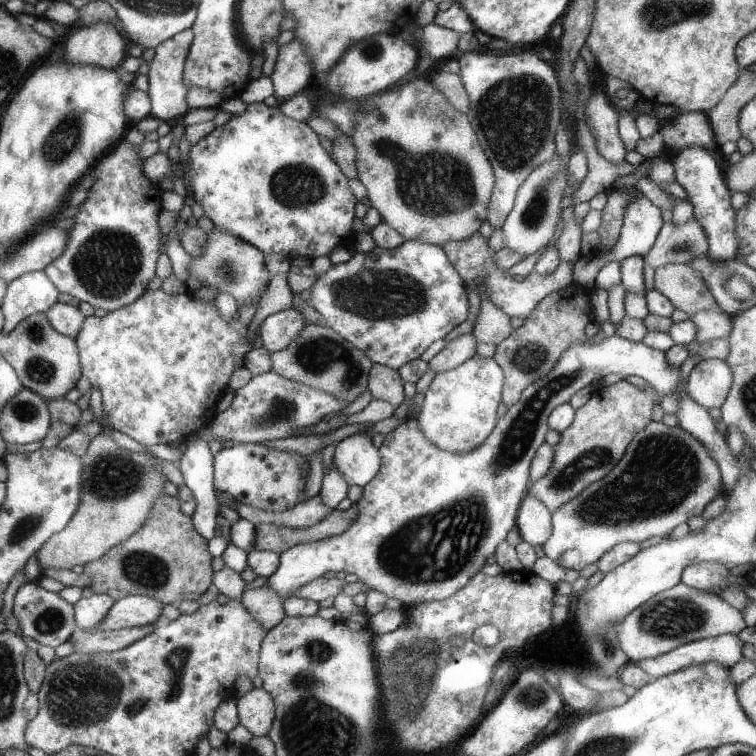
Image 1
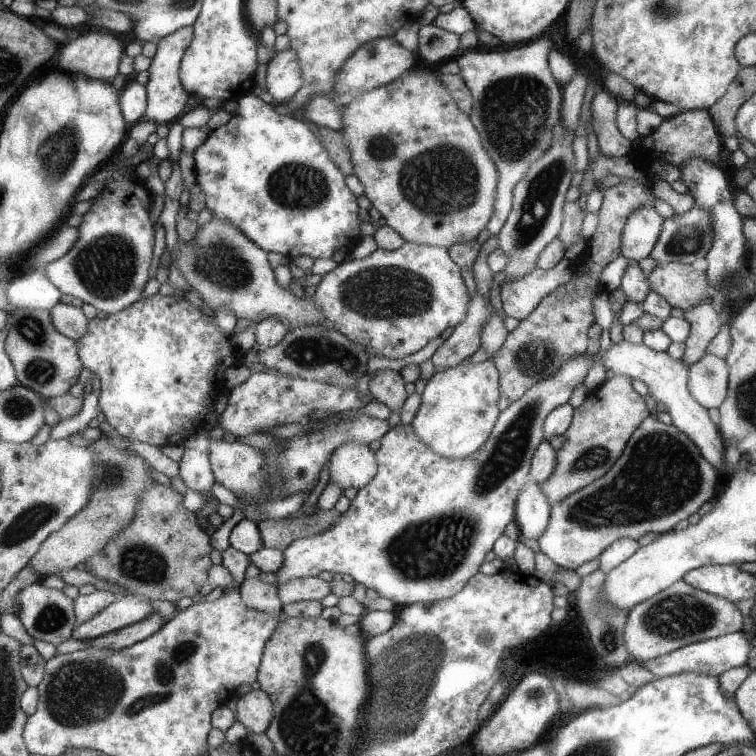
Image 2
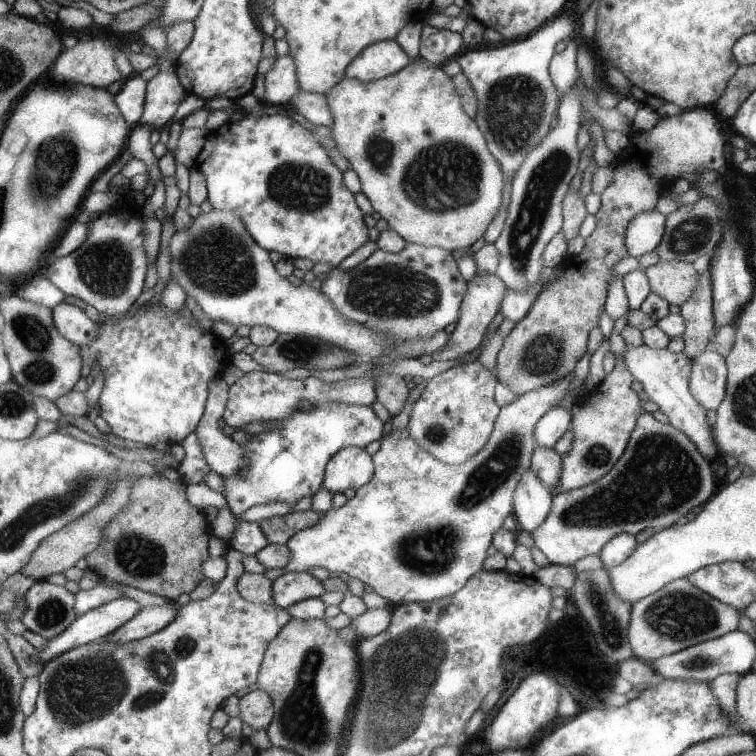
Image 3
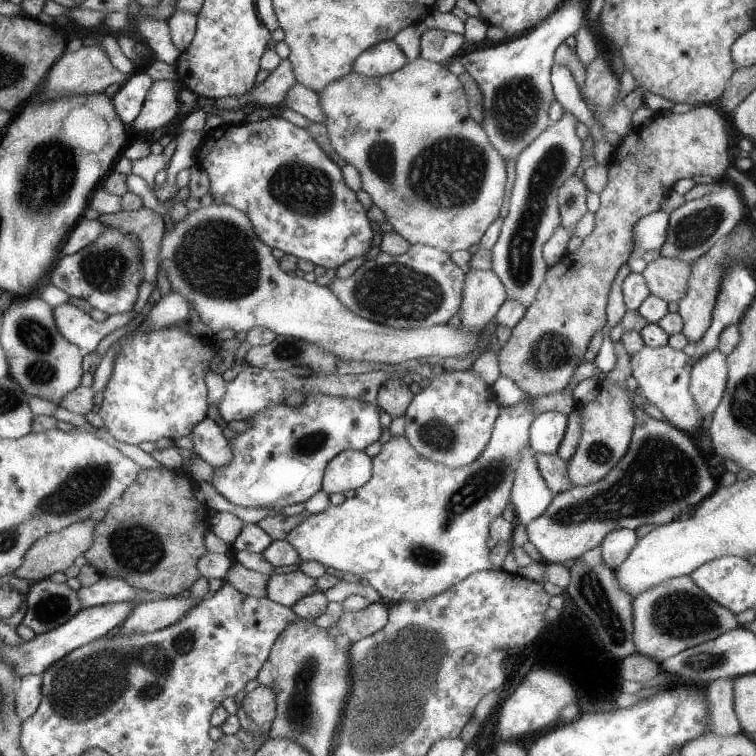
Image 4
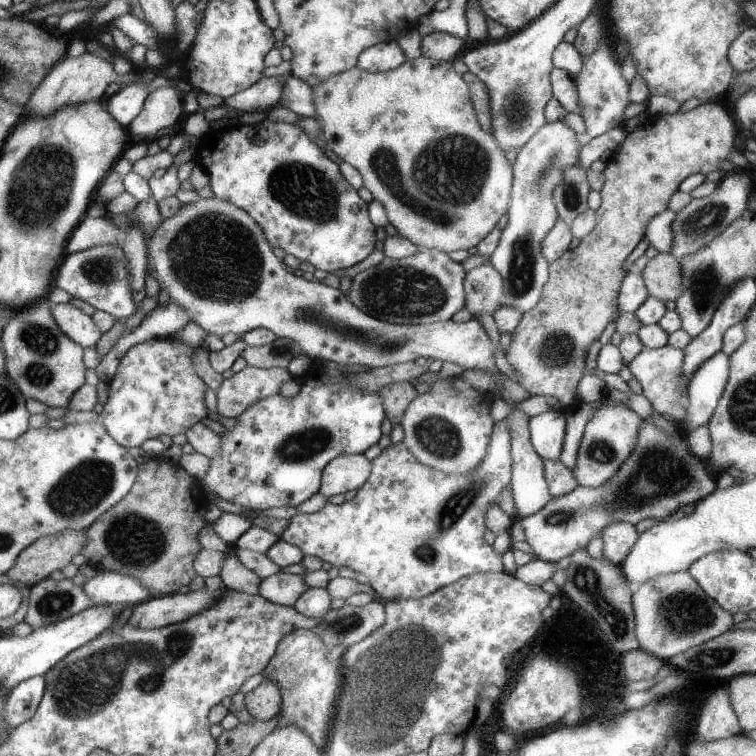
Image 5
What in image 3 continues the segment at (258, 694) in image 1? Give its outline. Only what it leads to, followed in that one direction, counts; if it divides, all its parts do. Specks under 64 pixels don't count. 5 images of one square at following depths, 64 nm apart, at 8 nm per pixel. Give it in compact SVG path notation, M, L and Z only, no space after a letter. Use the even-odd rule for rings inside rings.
M256 689L238 700L238 715L255 730L266 729L274 716L274 703L268 692Z

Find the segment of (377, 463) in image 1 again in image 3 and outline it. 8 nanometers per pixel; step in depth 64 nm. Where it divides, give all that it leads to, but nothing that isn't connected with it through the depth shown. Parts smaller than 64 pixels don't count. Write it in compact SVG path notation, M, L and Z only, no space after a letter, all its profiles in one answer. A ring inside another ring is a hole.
M345 447L335 452L326 464L322 487L332 493L342 493L347 488L359 488L373 478L374 464L363 448Z

